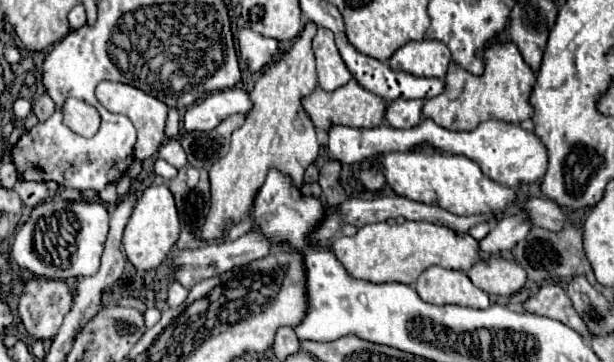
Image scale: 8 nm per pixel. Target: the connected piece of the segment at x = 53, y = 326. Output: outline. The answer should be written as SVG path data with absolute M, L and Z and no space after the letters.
M30 275L20 297L20 319L34 339L50 341L58 333L64 315L74 303L74 291L60 279L38 279Z

